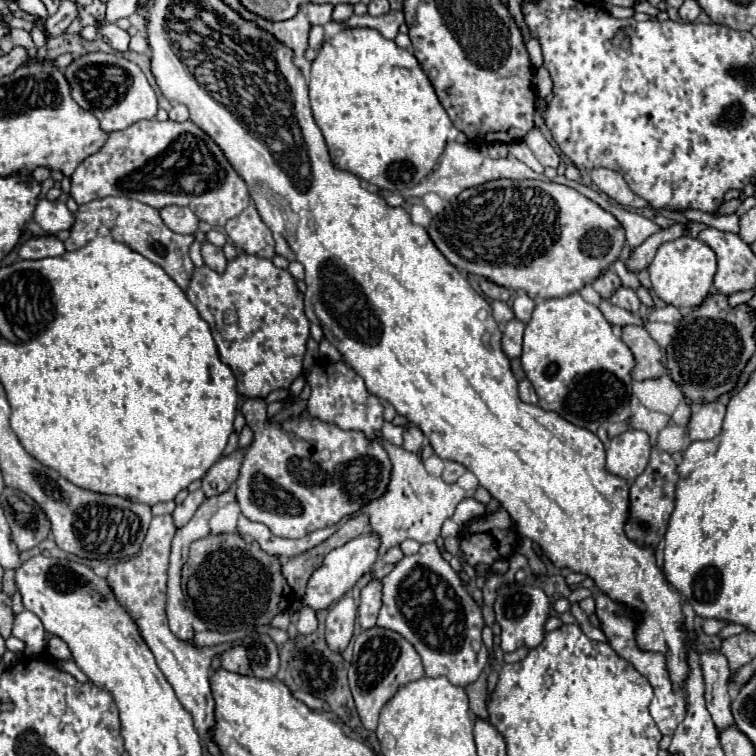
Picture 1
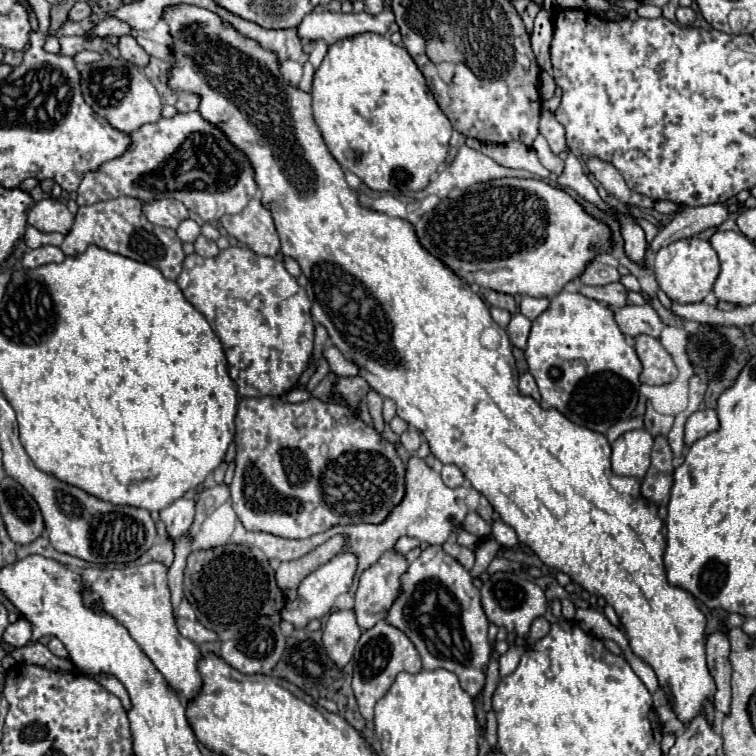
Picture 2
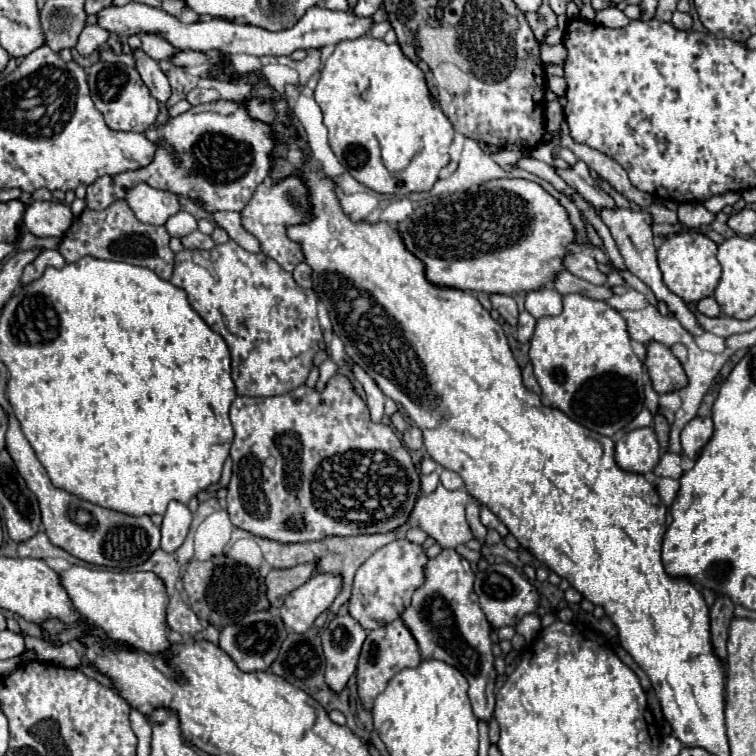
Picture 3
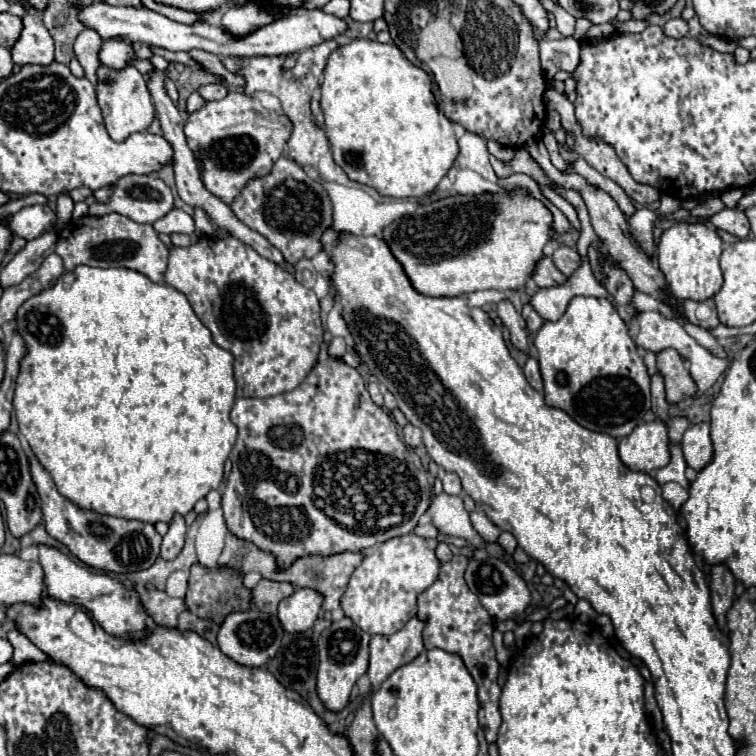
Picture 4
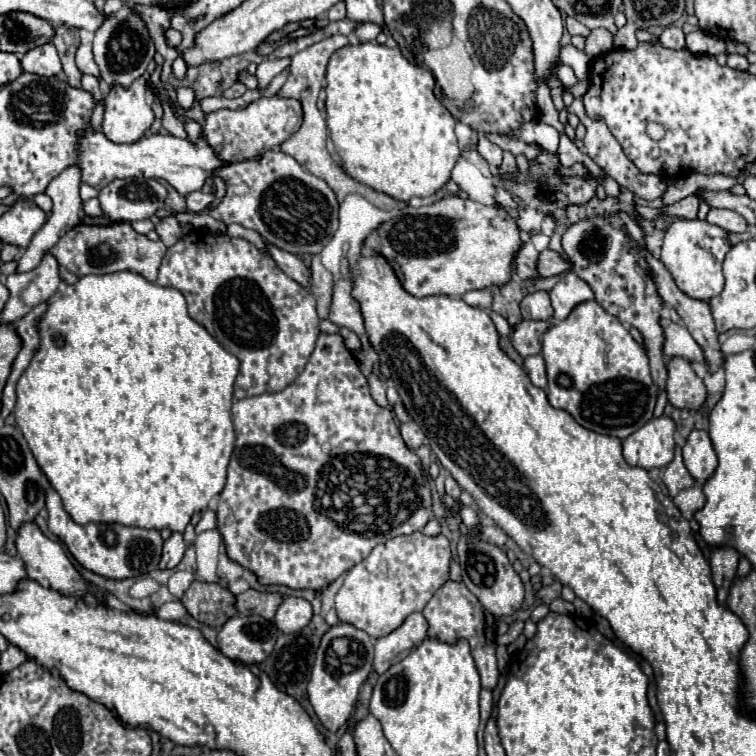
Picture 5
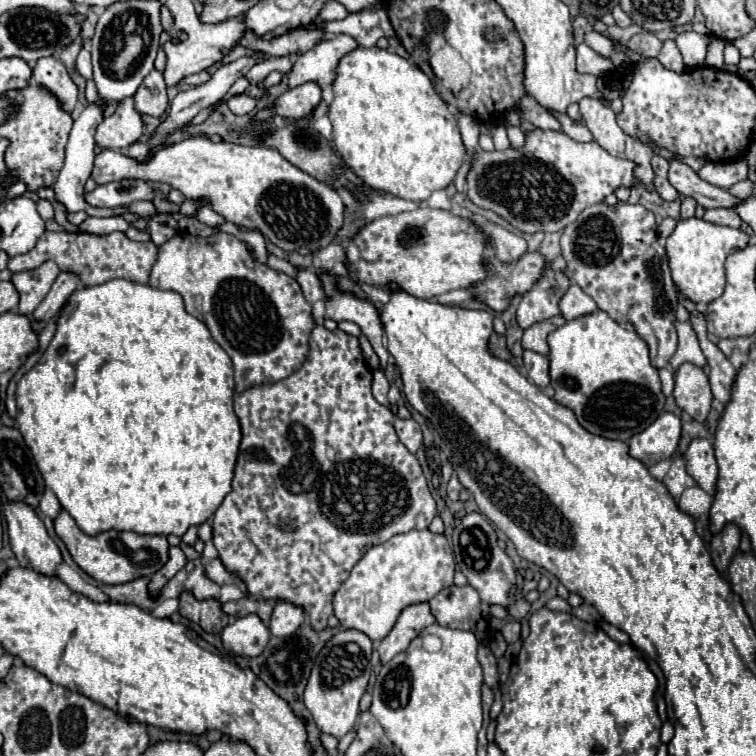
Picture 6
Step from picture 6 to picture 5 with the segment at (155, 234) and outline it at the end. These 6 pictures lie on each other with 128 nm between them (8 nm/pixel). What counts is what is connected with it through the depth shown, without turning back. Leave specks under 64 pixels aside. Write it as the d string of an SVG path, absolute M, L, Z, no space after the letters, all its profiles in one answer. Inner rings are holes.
M170 216L170 218L162 218L160 224L156 224L156 232L160 236L160 240L166 244L166 246L172 246L176 240L182 238L182 226L180 222Z

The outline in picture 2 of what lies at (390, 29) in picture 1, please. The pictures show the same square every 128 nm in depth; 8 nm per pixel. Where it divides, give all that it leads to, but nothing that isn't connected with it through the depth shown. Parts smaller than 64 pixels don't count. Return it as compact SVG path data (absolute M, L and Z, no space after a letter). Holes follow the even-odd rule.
M314 10L310 12L298 26L298 38L302 40L324 40L328 46L344 40L344 38L354 38L364 32L376 32L376 34L386 34L390 22L394 20L392 10L384 10L380 14L366 14L366 12L350 12L350 14L334 14L328 10Z

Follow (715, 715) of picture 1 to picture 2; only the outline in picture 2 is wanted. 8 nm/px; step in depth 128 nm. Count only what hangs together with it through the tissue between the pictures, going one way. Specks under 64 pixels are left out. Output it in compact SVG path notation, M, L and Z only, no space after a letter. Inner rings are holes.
M716 630L708 636L706 642L706 658L708 658L708 670L716 680L716 696L714 696L714 704L716 710L728 714L730 712L730 640L726 636L726 632Z

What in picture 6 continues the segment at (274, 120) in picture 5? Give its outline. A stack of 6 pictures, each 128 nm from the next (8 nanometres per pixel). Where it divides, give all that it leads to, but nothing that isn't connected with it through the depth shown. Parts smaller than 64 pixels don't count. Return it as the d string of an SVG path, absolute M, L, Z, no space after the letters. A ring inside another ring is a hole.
M306 82L306 84L300 84L300 86L284 92L280 98L276 98L276 102L270 110L258 112L258 118L266 120L276 112L284 118L300 120L306 114L310 114L320 104L320 100L322 100L322 88L316 82Z

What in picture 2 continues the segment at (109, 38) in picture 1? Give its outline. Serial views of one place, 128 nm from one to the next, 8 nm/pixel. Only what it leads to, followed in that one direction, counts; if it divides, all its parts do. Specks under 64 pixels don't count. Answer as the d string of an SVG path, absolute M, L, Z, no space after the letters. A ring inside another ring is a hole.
M122 36L120 44L118 44L118 50L120 50L122 58L136 64L140 70L144 70L148 66L148 62L150 62L150 56L146 54L146 50L132 36Z

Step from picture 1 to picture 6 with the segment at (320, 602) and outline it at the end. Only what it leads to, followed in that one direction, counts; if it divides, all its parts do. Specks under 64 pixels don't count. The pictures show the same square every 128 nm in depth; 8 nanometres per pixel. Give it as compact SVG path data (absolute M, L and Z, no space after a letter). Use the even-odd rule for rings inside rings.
M278 602L274 606L274 612L268 624L270 634L272 636L292 636L304 618L306 616L302 608L296 608L294 604L288 604L288 602Z

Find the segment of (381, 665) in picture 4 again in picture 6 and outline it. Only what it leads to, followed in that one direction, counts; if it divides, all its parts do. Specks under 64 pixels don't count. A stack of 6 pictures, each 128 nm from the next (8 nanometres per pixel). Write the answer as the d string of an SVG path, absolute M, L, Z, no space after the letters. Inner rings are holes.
M418 602L418 604L406 606L402 610L402 614L398 616L392 632L378 646L382 664L386 664L388 660L392 660L392 656L396 656L404 648L408 648L410 640L416 638L422 628L426 628L428 624L434 624L434 622L436 622L436 618L434 618L428 602Z

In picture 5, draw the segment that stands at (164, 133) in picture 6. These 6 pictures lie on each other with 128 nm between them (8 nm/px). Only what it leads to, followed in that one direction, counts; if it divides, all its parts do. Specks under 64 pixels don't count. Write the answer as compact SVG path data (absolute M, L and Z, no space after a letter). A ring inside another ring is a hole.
M178 88L176 92L176 104L182 108L182 110L190 110L196 102L196 92L192 88Z

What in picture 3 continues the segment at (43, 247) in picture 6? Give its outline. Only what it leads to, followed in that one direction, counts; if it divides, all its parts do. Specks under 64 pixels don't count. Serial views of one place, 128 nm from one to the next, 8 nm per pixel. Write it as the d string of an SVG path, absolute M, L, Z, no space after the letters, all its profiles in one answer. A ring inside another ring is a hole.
M118 200L104 210L84 210L78 218L74 218L72 226L62 236L58 252L68 264L84 256L92 256L98 260L116 260L144 266L158 274L162 280L170 280L174 268L174 252L168 248L168 240L170 236L164 226L138 222L136 216L132 216L128 204L124 204L124 200Z

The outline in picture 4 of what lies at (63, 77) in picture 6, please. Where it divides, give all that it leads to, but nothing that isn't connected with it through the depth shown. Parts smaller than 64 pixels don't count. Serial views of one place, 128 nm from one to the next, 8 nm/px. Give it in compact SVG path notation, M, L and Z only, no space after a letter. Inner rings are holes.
M26 8L24 14L24 36L20 36L18 44L12 48L12 60L18 66L24 64L38 64L38 66L48 66L54 62L54 40L48 34L48 30L34 22L36 10Z

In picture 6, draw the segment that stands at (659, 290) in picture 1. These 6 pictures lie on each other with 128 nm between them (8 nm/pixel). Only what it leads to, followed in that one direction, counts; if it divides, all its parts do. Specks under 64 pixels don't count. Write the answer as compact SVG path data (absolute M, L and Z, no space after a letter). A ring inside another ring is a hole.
M700 218L680 220L674 232L666 240L666 254L670 258L672 278L676 286L680 288L680 292L688 300L700 306L706 306L714 302L718 296L722 296L724 286L726 286L726 270L724 270L726 256L730 256L736 250L746 248L748 240L750 236L742 232L740 228L710 224Z

